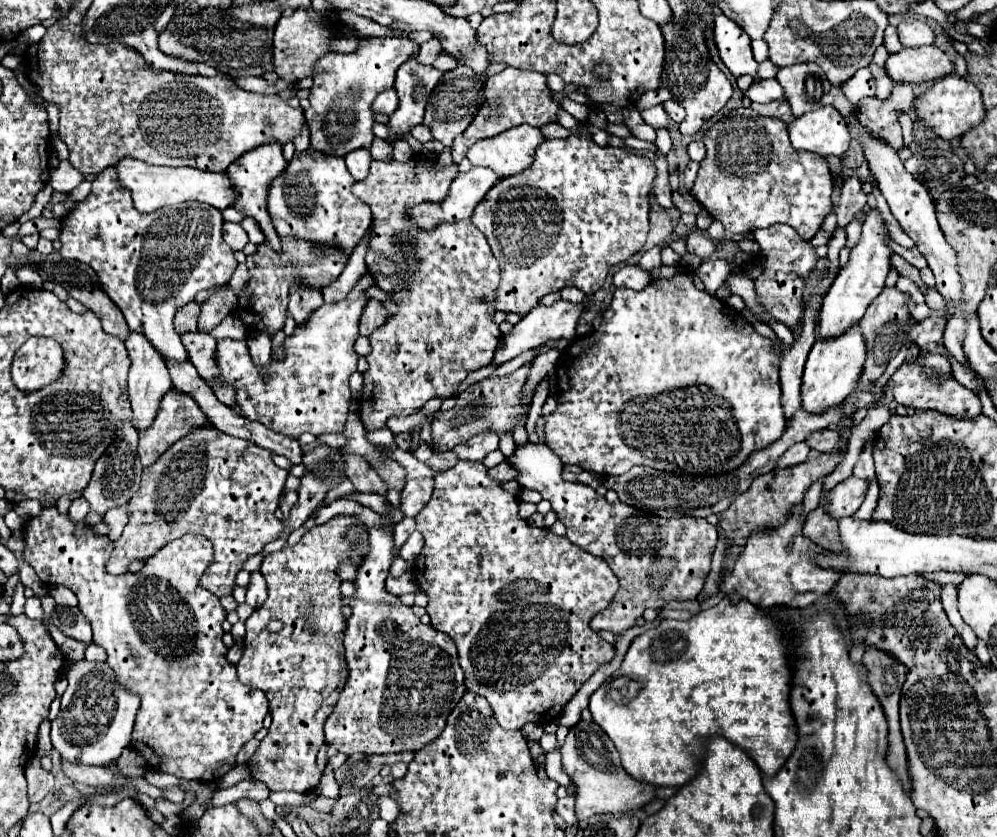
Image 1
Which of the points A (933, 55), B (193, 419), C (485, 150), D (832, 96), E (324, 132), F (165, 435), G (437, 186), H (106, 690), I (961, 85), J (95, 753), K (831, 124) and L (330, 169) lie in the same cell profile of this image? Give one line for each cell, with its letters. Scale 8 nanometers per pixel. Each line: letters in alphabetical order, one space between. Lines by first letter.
A
B F
C
D
E
G
H J
I
K
L

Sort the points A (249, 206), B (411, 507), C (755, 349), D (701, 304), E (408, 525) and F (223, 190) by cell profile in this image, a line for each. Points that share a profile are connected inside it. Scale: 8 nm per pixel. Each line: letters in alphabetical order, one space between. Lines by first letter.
A
B
C D
E
F

